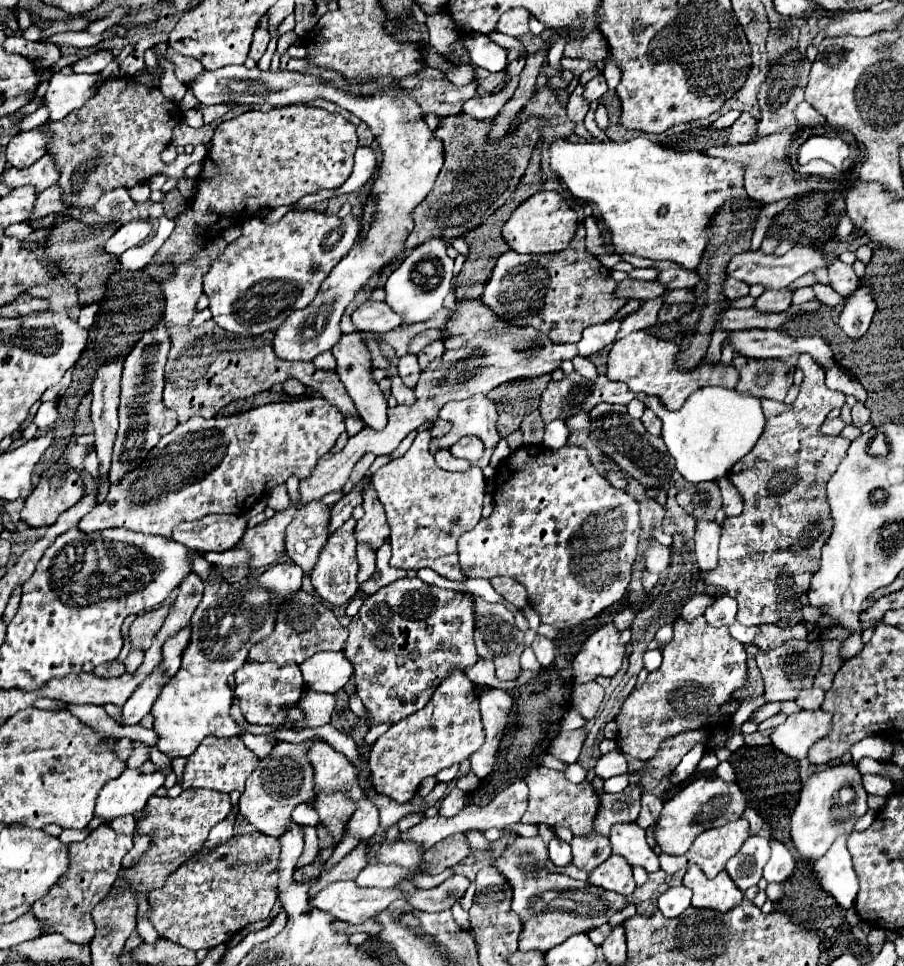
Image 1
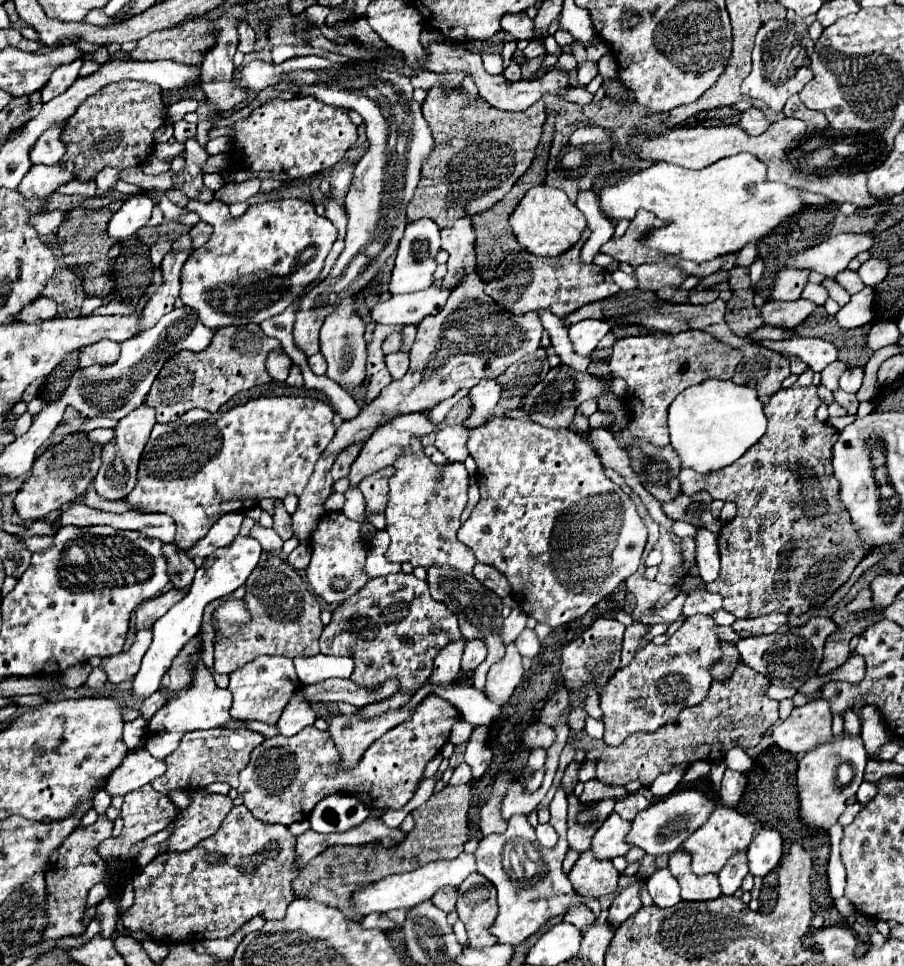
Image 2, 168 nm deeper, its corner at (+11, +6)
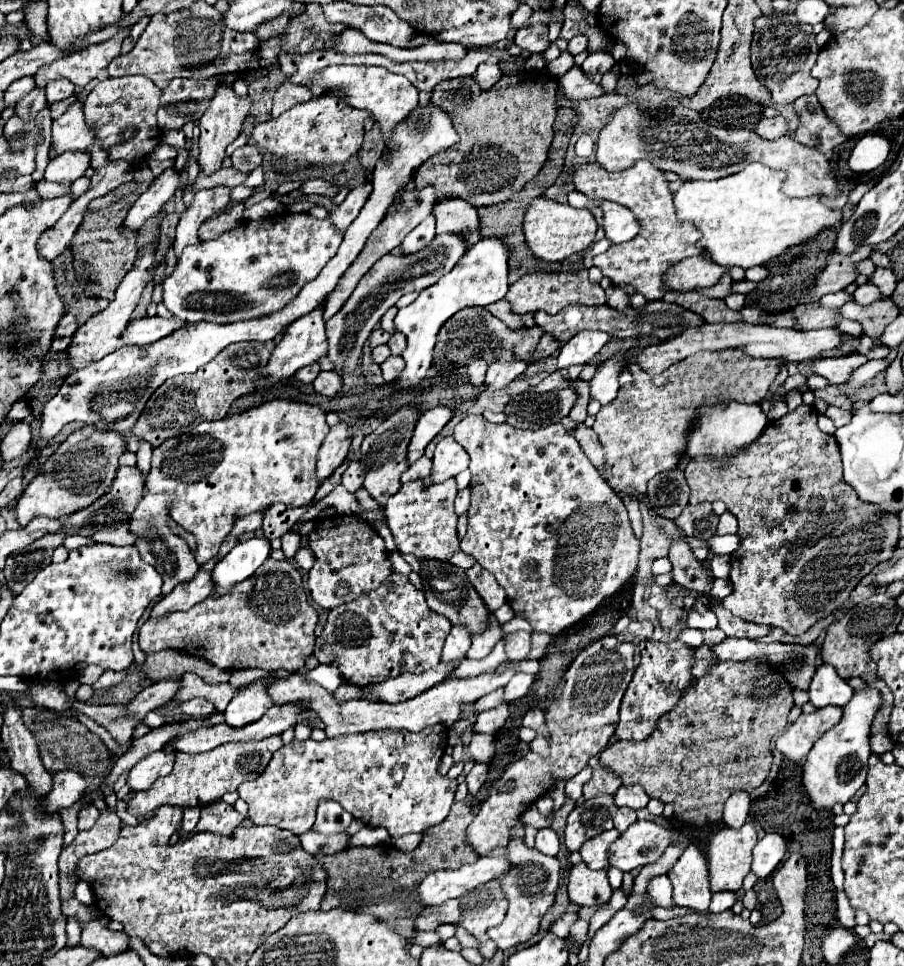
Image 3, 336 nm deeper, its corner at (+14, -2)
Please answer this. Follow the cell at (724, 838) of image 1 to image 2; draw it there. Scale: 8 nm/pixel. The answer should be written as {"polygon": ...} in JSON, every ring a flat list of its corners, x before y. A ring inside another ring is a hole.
{"polygon":[[717,807,715,813,709,817,709,821,699,827,689,839,683,841,683,849,691,855,691,869,695,875,707,875,707,873,719,873,725,861,737,853,737,851,747,851,751,837,753,837,755,825,735,809,727,807]]}

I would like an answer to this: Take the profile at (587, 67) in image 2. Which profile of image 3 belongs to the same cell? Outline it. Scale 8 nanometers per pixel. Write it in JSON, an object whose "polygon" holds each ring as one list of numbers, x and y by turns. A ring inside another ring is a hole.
{"polygon":[[596,51,596,53,590,53,580,67,582,67,582,71,586,75,598,75,598,73,602,75,602,73,610,71,614,65,616,65,616,61,614,61,614,57,610,53]]}

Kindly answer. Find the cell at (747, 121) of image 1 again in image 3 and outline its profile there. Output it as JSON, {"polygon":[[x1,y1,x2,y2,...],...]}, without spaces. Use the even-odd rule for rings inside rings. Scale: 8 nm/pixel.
{"polygon":[[772,117,772,119,762,119,756,127,756,133,764,139,778,139,788,133,788,121,784,117]]}

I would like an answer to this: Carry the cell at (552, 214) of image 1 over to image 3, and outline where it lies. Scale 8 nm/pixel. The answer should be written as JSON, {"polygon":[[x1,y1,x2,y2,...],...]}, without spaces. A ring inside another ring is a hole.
{"polygon":[[536,197,524,217,526,243,542,261,564,261,566,257,588,249,588,245,594,241,596,229,596,221,588,209,574,209,546,197]]}

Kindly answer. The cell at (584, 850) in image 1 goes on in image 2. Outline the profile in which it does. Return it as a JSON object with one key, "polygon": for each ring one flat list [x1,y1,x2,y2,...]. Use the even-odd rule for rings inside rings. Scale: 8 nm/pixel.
{"polygon":[[573,793,567,795,569,799,569,829,567,829,567,841,569,847,583,853,591,849,593,835,597,827,609,817,613,811,613,801,597,801,597,803,581,803]]}

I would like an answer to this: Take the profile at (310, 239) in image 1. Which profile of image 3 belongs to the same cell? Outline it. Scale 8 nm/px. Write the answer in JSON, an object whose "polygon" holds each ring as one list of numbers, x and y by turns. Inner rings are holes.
{"polygon":[[284,213,262,221,244,221,214,241,202,241,186,247,176,269,162,285,162,303,174,317,186,323,234,323,260,317,262,313,274,313,274,309,282,309,282,305,286,305,286,301,290,301,290,297,294,297,302,285,312,281,322,271,322,267,336,255,342,239,344,235,334,227,330,217,316,219,310,213]]}

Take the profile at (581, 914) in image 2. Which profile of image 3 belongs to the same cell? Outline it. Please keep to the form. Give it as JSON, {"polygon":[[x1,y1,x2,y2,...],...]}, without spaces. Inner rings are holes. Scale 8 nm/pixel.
{"polygon":[[564,913,564,915,560,915,560,917,550,925,550,931,552,931,554,935,558,935,558,937,564,937,564,935,570,931,570,925,572,925,576,919,578,919,578,915,574,915,574,913]]}

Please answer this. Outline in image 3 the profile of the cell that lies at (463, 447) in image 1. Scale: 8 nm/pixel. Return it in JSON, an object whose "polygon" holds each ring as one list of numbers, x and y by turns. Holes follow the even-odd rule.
{"polygon":[[444,437,436,445,434,453,434,465,432,465,432,483,442,483,450,477,456,477,460,471,468,469,468,453,454,441,454,437]]}

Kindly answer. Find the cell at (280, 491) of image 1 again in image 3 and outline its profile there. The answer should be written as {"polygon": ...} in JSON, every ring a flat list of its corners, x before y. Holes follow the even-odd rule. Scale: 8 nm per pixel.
{"polygon":[[288,531,284,537,282,537,282,551,284,551,284,557,286,559,292,559,294,553,298,551,300,547,300,535,294,533,294,531]]}

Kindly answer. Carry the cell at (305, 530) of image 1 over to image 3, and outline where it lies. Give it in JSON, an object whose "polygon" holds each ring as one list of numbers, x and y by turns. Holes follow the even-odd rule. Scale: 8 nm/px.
{"polygon":[[340,421,338,425,334,425,330,429,330,433,326,435,322,449,318,453,318,479,326,479,330,471,334,471,338,465,342,465,342,461,348,455,350,449,350,425]]}

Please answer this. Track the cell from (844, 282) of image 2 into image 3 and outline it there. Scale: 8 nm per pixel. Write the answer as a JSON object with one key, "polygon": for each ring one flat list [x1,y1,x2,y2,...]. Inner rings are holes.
{"polygon":[[866,283,866,285,858,287,856,293,854,293,854,301,860,303,860,305,870,305,870,303,880,301,880,299,886,299,886,297,884,297,884,295,878,291,878,287,874,287,872,283]]}

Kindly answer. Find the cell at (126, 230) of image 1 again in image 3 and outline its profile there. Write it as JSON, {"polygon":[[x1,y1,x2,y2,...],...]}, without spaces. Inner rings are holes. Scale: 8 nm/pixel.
{"polygon":[[170,167,170,169,162,171,162,175,158,175,152,181,148,191,142,193,140,199,132,205,132,209,128,211,128,217,126,217,122,227,124,229,140,229,176,193,180,183,182,183,182,179,180,179,180,171,178,169]]}

